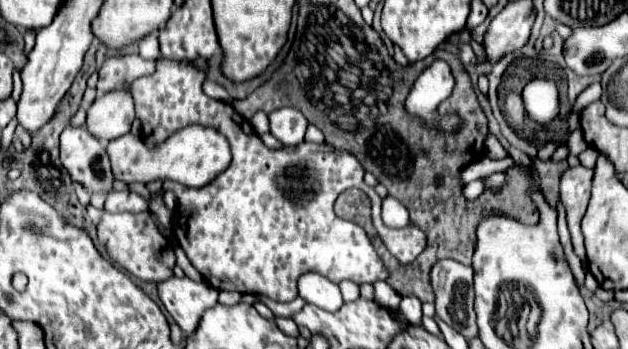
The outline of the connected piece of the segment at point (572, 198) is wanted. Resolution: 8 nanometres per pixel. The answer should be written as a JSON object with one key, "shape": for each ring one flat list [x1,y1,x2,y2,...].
{"shape":[[582,165,570,167,562,175,560,183,560,193,562,193,562,205,568,213,568,229,572,233,572,243,574,251,584,259,584,235,580,229,582,215,586,213,586,197,590,197,590,187,592,187,592,169,586,169]]}

